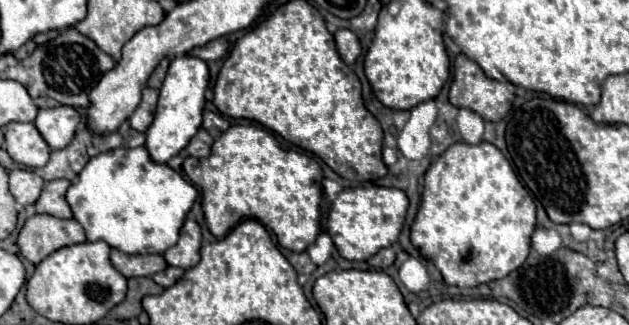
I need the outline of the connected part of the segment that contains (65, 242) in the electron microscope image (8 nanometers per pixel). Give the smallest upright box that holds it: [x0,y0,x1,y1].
[16,214,86,264]

